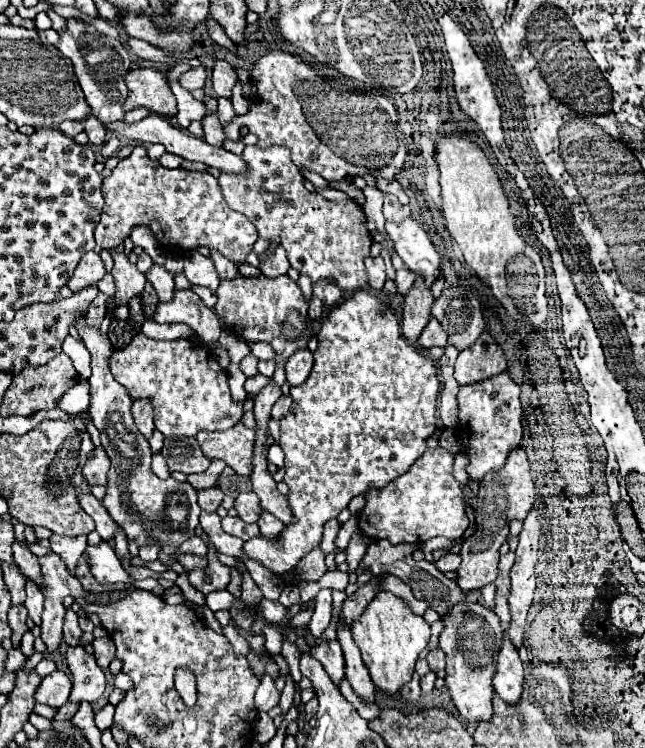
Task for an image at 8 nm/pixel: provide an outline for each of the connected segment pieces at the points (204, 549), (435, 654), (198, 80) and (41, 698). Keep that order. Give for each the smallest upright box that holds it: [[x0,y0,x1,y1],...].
[[172,537,208,559],[426,647,444,671],[180,65,206,91],[34,671,72,709]]

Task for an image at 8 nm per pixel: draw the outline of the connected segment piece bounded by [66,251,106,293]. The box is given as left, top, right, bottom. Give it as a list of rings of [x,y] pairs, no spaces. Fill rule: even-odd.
[[[88,251],[80,259],[74,275],[68,279],[66,285],[76,293],[80,289],[86,289],[90,285],[96,285],[104,275],[106,275],[106,267],[104,267],[100,255],[94,253],[94,251]]]

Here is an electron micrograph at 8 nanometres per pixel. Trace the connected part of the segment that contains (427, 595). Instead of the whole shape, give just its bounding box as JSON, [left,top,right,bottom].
[356,539,466,617]

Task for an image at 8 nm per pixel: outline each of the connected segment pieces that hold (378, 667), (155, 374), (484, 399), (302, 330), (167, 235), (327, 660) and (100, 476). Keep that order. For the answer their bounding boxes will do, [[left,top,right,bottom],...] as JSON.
[[350,591,430,695],[110,333,244,437],[456,373,522,483],[214,275,312,359],[94,145,258,263],[310,641,344,687],[82,447,110,485]]

